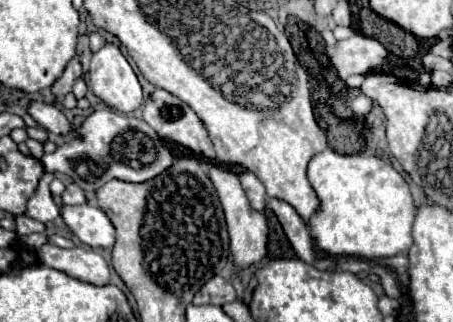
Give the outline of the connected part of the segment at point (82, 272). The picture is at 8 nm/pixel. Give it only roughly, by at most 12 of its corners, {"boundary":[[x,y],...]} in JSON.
{"boundary":[[37,249],[43,265],[93,285],[107,285],[110,269],[93,249]]}

